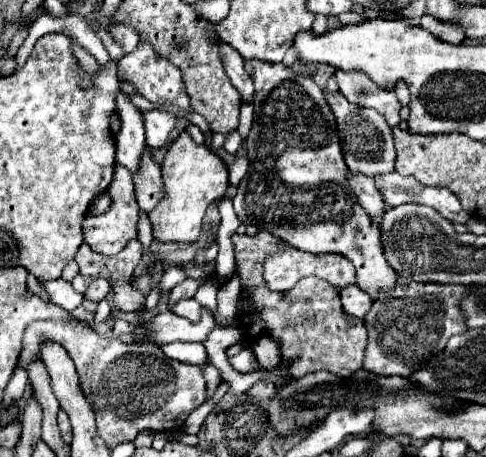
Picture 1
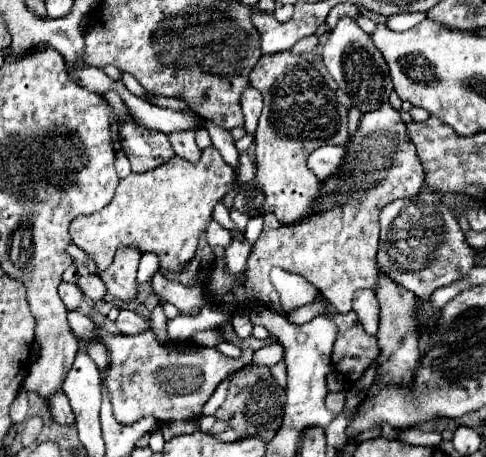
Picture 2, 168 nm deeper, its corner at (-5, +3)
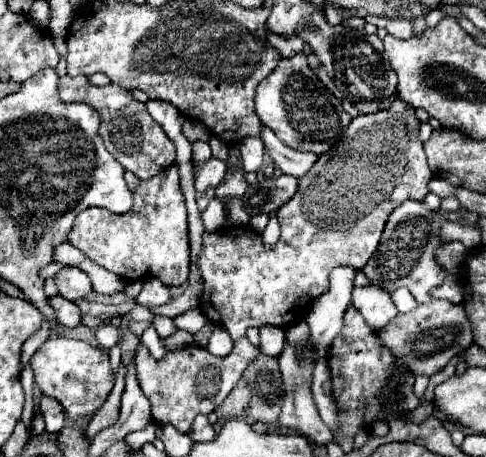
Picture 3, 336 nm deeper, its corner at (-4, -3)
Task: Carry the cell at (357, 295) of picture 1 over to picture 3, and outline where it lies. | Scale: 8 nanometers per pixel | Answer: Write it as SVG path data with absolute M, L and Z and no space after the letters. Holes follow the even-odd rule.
M364 286L354 288L352 292L352 306L366 318L366 324L372 330L378 330L394 320L398 314L390 294L378 286Z

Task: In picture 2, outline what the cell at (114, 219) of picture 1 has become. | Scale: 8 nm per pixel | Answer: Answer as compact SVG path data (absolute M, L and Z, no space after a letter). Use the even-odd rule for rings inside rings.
M209 146L203 150L203 156L199 162L191 164L181 156L173 156L171 160L167 160L165 164L161 164L159 168L145 172L145 174L129 174L127 178L123 178L117 186L115 198L111 200L111 204L95 214L89 216L79 216L71 222L71 240L73 244L77 244L81 250L85 250L97 264L99 270L109 268L109 264L115 258L117 248L125 246L125 248L135 248L141 254L145 252L153 252L159 256L159 266L167 272L181 272L195 256L197 246L199 246L199 236L203 234L203 230L207 228L207 224L211 222L211 214L213 214L213 206L233 188L233 168L221 158L219 150L215 146Z

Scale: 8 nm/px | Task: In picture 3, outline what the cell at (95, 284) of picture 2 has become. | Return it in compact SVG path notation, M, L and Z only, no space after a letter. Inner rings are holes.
M64 268L56 276L56 280L58 280L58 294L70 300L88 298L88 294L94 292L94 288L90 286L90 278L78 268Z

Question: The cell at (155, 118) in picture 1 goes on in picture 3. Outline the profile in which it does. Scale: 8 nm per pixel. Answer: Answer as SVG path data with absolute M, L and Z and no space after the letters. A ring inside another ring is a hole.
M210 158L200 168L194 166L192 162L192 174L194 174L194 188L196 188L196 204L198 204L198 210L204 212L208 202L214 196L216 186L222 182L226 174L226 162Z

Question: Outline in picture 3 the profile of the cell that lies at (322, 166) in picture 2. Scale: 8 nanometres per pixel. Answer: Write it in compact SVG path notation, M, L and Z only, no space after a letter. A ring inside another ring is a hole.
M262 128L260 138L262 138L262 142L264 142L266 152L270 154L270 158L274 160L274 164L276 164L284 174L302 178L302 176L306 176L306 174L312 170L312 166L314 166L316 160L318 160L318 154L298 152L298 150L292 150L292 148L288 148L288 146L282 146L282 144L278 142L278 138L274 136L274 132L270 132L268 128Z

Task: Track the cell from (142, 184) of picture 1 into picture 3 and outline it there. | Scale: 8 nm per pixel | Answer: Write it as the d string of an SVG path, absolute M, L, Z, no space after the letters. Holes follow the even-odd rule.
M64 76L58 82L58 92L62 102L86 102L98 110L102 118L100 136L104 138L104 146L124 166L124 170L130 170L138 178L146 180L158 174L160 170L164 170L166 166L174 164L174 158L176 158L174 142L164 134L160 124L156 124L150 118L150 114L146 112L146 106L134 100L128 90L120 88L118 84L96 88L84 76L76 76L76 78Z

